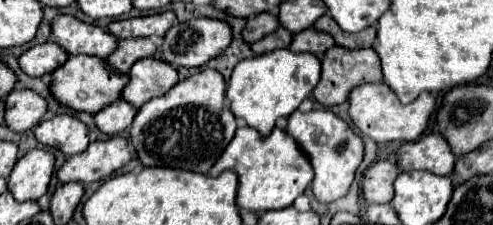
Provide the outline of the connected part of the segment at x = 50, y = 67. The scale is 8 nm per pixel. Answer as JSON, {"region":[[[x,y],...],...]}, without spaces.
{"region":[[[52,41],[34,45],[26,53],[18,57],[20,69],[30,77],[42,77],[44,73],[52,73],[56,67],[60,67],[68,59],[66,51],[62,47],[54,47]]]}

